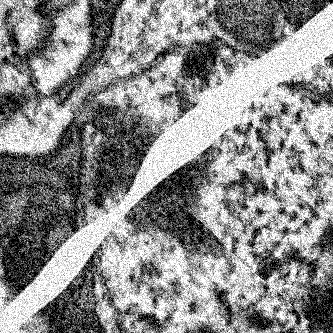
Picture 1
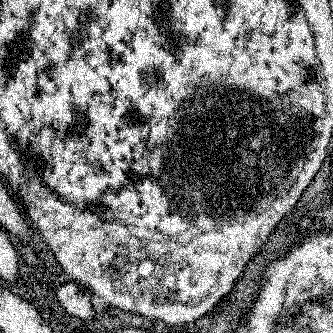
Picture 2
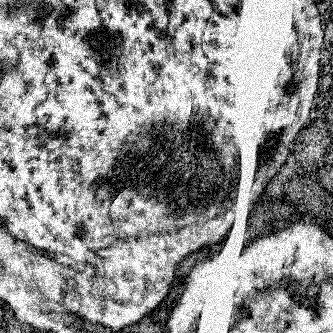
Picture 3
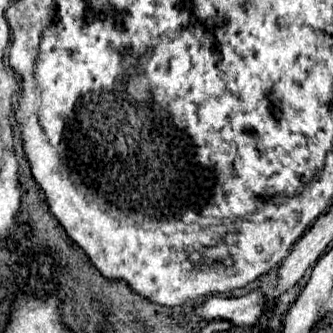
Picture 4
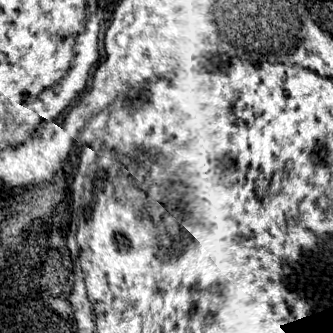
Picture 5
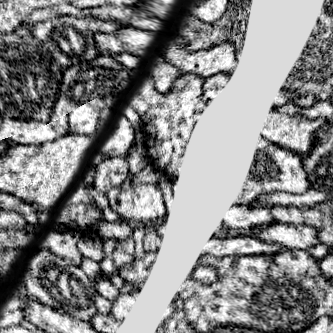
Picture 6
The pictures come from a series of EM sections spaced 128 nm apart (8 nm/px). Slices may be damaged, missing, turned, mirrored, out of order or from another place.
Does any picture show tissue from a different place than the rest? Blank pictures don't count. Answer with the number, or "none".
6

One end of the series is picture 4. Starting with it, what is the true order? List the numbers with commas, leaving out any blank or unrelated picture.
4, 2, 3, 1, 5

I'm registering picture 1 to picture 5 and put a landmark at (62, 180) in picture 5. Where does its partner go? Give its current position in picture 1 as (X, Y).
(70, 161)

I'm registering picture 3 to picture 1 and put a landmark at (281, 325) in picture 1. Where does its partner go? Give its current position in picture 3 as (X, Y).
(94, 20)

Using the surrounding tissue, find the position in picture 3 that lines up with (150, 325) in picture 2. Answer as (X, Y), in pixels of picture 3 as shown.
(92, 325)

